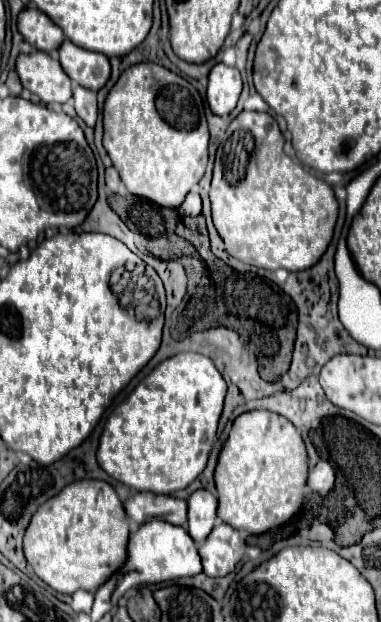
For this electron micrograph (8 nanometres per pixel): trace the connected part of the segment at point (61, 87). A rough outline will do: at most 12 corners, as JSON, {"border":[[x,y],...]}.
{"border":[[46,52],[20,54],[22,86],[44,104],[72,98],[72,80]]}

